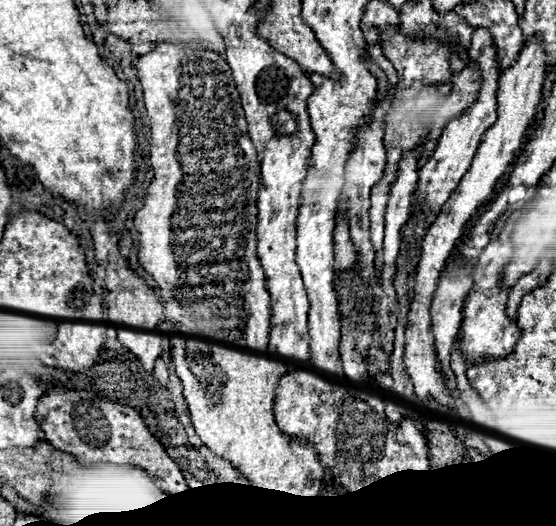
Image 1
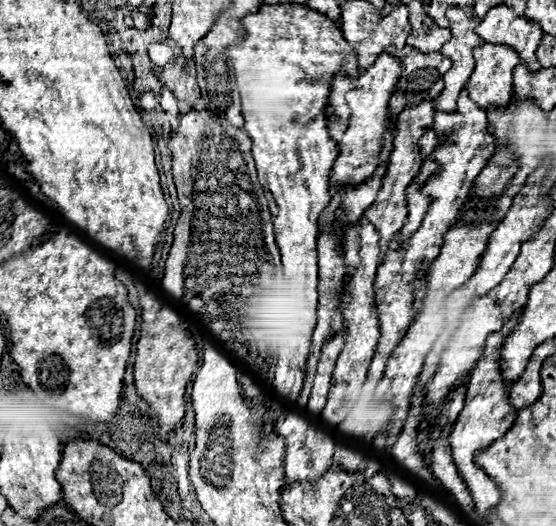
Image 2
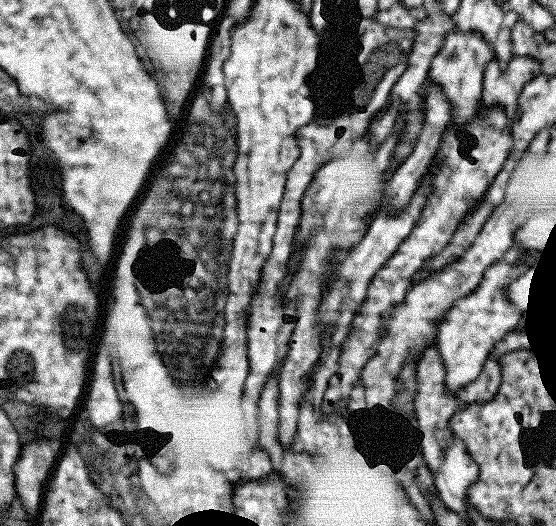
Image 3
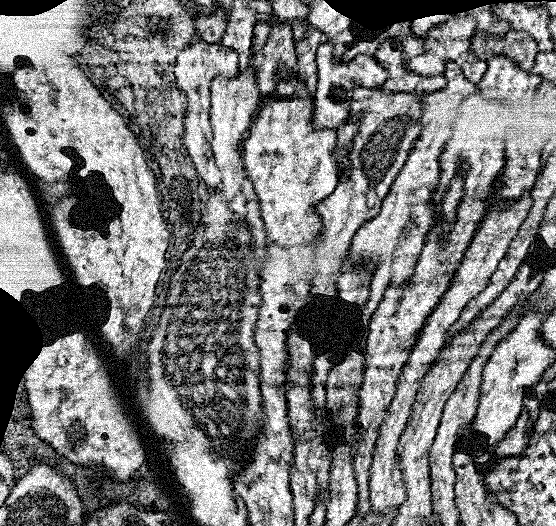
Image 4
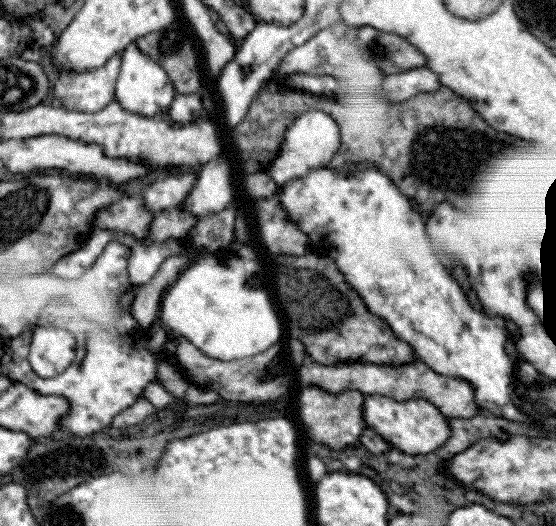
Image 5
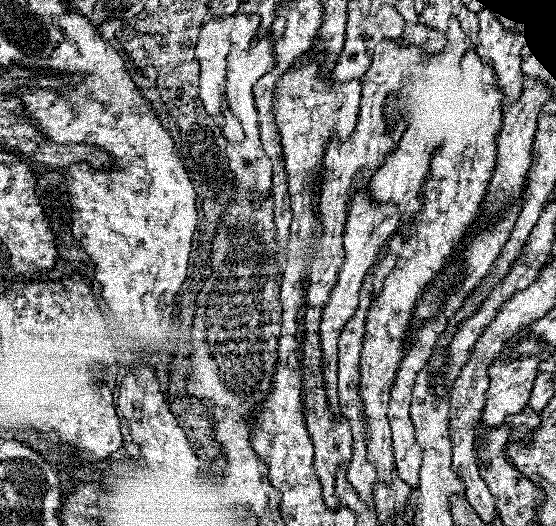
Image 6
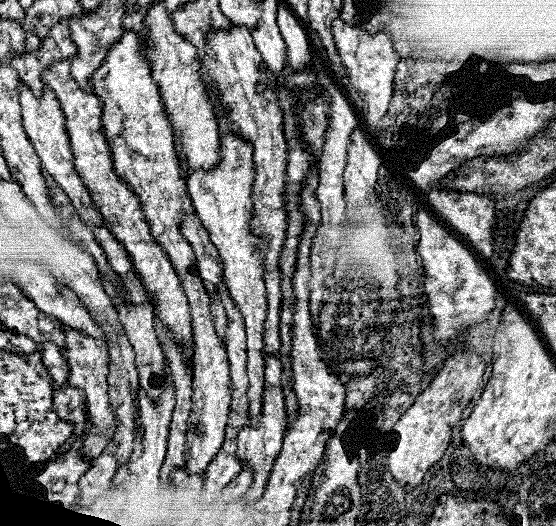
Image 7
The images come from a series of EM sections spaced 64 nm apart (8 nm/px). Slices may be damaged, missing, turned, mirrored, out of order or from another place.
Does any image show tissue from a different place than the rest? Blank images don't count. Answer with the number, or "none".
5

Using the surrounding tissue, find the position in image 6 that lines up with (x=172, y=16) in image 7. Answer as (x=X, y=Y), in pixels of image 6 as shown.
(x=440, y=47)

